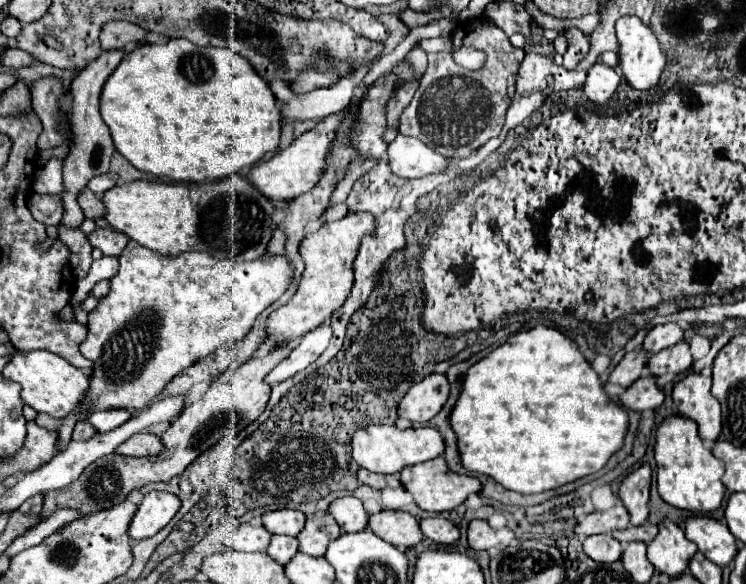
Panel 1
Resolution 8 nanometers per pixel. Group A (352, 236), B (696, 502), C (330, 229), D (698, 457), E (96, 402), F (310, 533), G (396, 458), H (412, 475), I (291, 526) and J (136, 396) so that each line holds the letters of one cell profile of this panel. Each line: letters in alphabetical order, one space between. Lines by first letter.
A C
B D
E J
F
G
H
I

